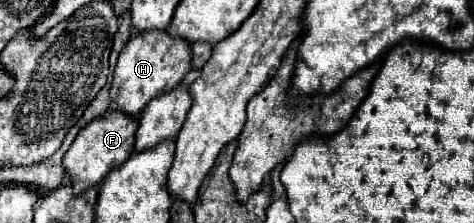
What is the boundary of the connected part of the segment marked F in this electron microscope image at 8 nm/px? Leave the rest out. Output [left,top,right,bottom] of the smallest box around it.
[63,111,137,193]

